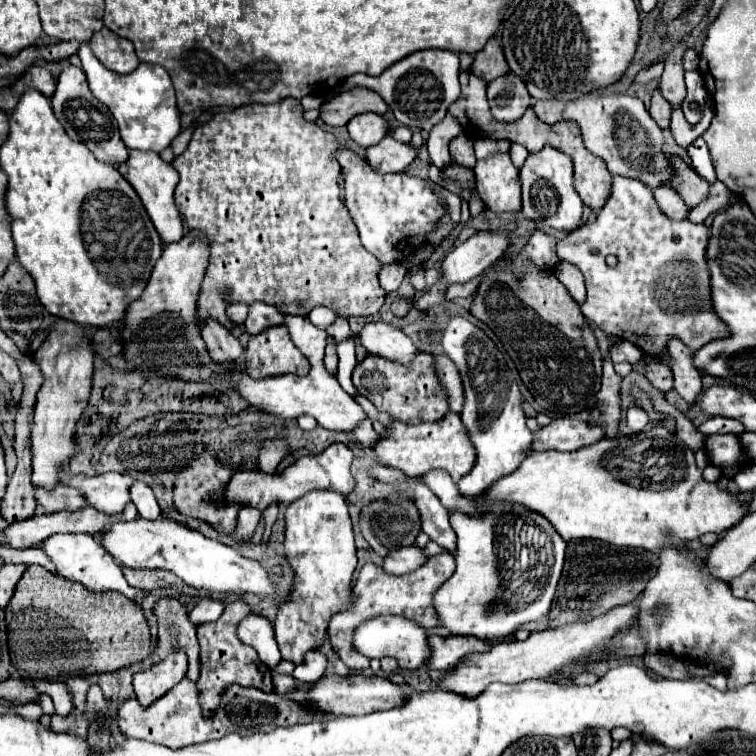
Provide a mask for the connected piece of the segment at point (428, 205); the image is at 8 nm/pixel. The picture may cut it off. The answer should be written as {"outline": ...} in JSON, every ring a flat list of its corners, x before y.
{"outline":[[339,146,333,158,341,166,345,182,345,206,359,228,361,244,383,264,403,262,419,246,427,242,427,236,437,228,437,222,447,212,443,200,431,190,431,186,405,172,399,174,379,174,369,162,347,146]]}

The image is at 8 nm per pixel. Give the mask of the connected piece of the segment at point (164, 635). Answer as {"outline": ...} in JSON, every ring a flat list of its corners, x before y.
{"outline":[[161,598,159,602,155,602,153,614,157,616,159,632,157,652,153,654,151,664,165,660,175,650,183,650,189,660,187,678,191,682,197,682,199,678,199,644,195,636,197,626,189,620,187,608,175,598]]}

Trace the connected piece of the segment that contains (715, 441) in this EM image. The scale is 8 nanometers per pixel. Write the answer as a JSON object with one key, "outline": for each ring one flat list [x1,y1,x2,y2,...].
{"outline":[[735,434,707,436,705,448,707,448,709,460,715,466,733,468,733,466,743,466,743,462,745,462,745,452,739,444,739,436,735,436]]}

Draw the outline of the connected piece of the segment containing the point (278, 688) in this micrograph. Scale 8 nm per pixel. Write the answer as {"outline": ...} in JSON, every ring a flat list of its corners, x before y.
{"outline":[[273,676,273,684,275,684,275,694,293,694,295,692,295,678,287,678,287,676]]}

